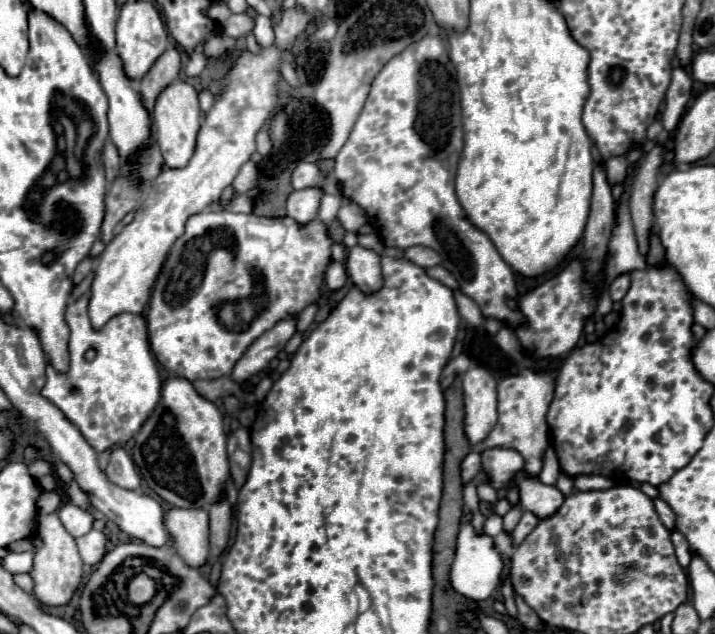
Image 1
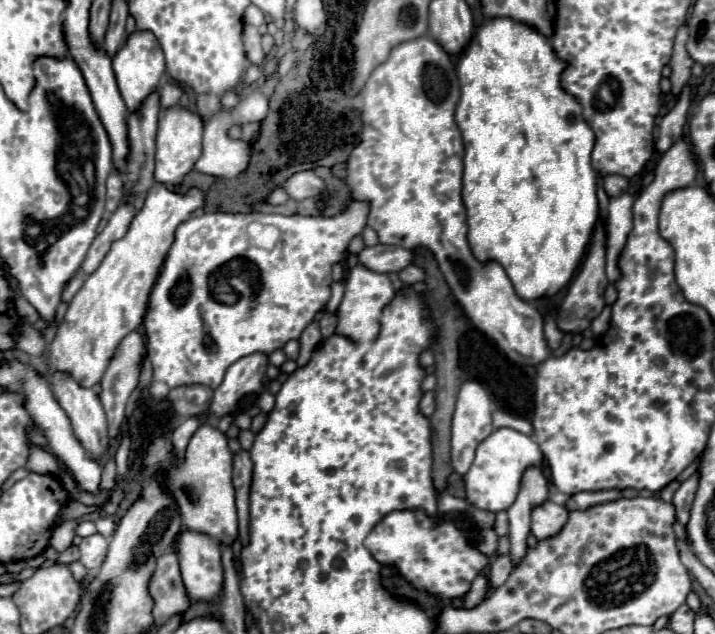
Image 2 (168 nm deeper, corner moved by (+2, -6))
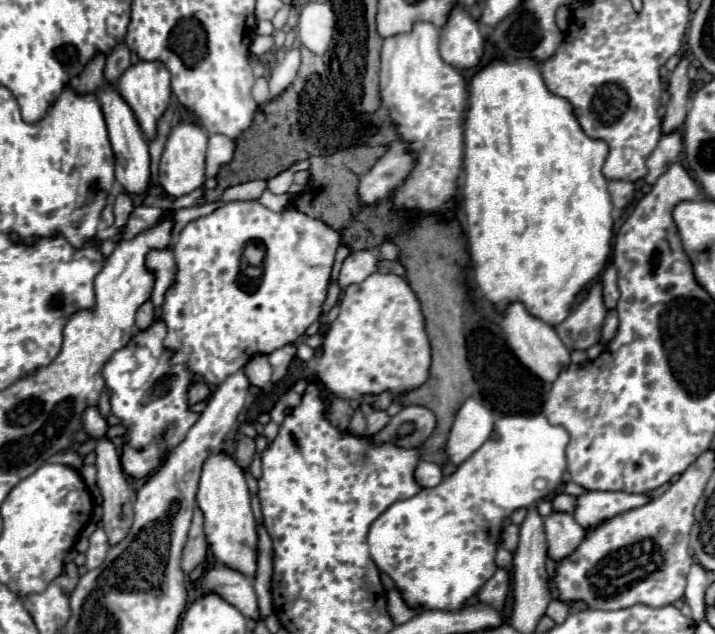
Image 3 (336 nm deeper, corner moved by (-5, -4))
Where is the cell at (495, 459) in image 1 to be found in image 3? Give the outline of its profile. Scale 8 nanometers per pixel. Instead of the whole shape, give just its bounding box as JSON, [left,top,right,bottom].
[368,414,570,610]

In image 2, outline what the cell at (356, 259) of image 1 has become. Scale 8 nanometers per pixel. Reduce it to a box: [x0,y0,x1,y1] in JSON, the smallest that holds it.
[335,264,395,346]

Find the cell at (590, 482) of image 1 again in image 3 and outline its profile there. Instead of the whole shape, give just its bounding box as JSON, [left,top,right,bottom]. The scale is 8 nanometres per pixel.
[574,492,648,528]

